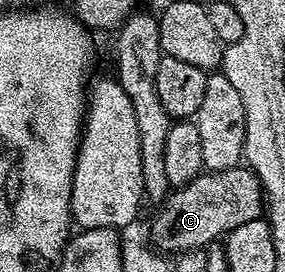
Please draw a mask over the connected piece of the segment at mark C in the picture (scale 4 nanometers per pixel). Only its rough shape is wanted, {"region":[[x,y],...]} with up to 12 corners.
{"region":[[252,169],[203,171],[160,202],[162,254],[205,249],[262,220]]}

